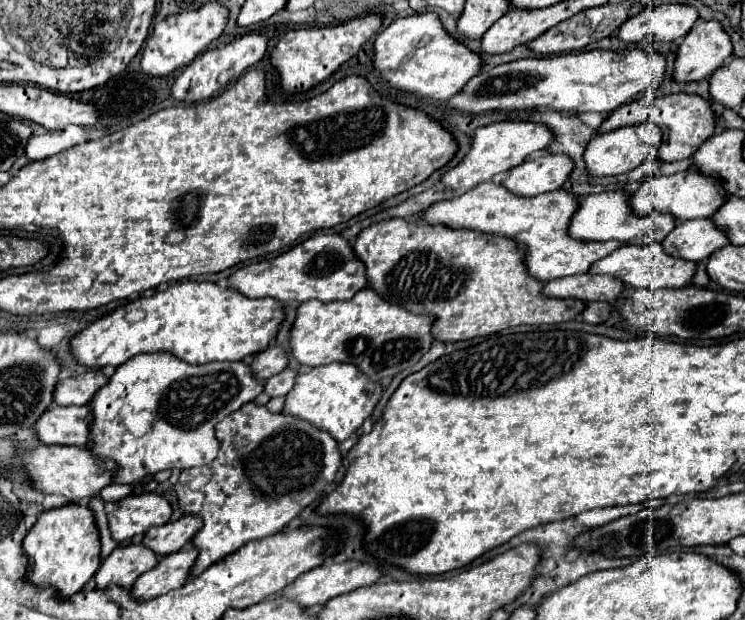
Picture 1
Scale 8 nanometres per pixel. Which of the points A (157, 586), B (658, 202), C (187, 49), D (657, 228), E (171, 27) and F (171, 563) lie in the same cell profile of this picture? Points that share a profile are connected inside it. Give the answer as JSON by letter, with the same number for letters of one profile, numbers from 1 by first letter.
{"A":1,"B":2,"C":3,"D":4,"E":3,"F":1}

